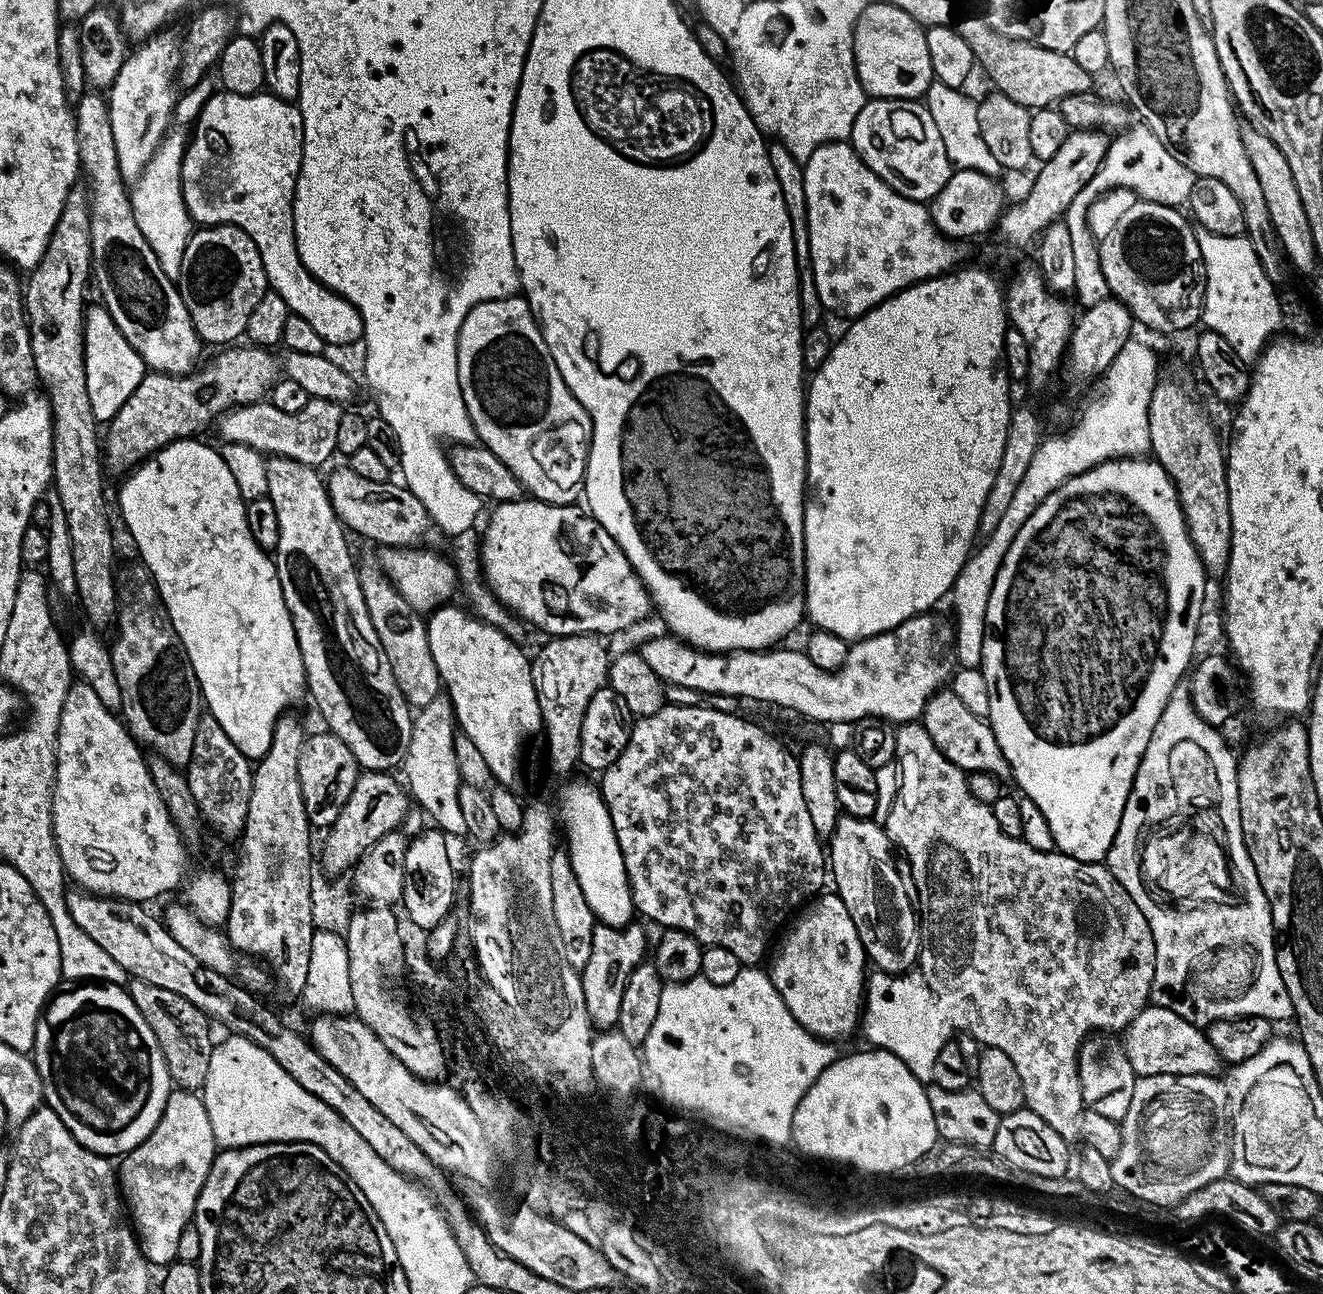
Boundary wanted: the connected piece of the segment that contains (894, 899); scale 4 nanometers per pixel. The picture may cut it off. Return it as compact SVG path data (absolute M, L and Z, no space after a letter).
M841 815L830 843L830 876L836 879L834 891L846 902L850 918L854 918L854 930L858 930L865 957L871 963L873 960L882 972L909 971L920 959L918 912L905 869L899 859L892 857L894 845L888 833L875 819Z

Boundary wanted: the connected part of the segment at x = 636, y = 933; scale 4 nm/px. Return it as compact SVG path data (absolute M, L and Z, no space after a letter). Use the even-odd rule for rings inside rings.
M633 922L622 928L612 928L609 924L597 923L590 958L586 966L579 969L582 994L586 998L586 1010L593 1025L600 1030L612 1030L618 1022L618 1010L622 1007L622 994L626 994L626 982L630 974L645 959L644 932Z

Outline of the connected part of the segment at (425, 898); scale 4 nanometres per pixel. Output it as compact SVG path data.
M424 830L409 839L404 871L402 905L408 911L409 918L423 930L431 930L449 919L448 911L456 900L456 872L452 869L452 856L448 853L449 841L445 833L431 831Z

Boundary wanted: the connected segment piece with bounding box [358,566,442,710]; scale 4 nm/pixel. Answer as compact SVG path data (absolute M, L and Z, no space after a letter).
M361 567L358 573L366 610L370 614L370 622L374 622L380 648L390 662L394 682L398 690L402 690L404 700L409 706L416 710L425 708L442 692L438 668L434 666L434 658L430 654L428 625L421 619L416 609L404 601L400 592L393 587L392 581L380 571L379 567Z

